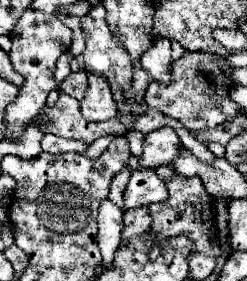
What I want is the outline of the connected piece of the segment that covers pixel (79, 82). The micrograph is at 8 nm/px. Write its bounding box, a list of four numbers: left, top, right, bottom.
[60,70,88,100]

